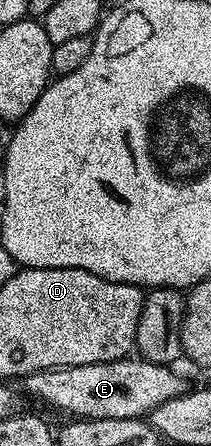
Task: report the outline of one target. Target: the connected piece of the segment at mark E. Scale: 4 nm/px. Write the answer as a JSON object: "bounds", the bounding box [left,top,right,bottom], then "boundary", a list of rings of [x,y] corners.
{"bounds":[22,356,185,419],"boundary":[[[138,356],[118,358],[116,362],[66,366],[56,370],[33,372],[22,379],[23,390],[35,402],[44,402],[55,410],[64,410],[76,419],[146,419],[165,400],[185,393],[183,378],[171,366],[158,366]]]}

